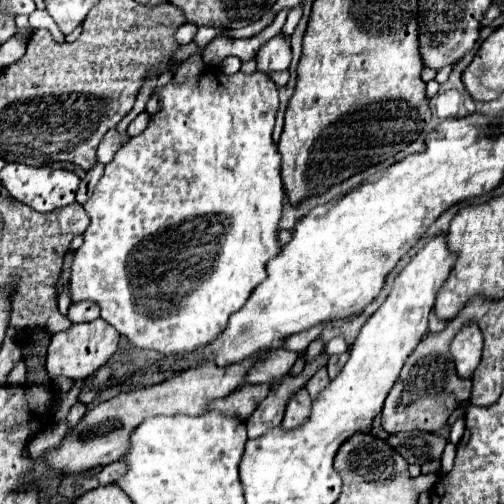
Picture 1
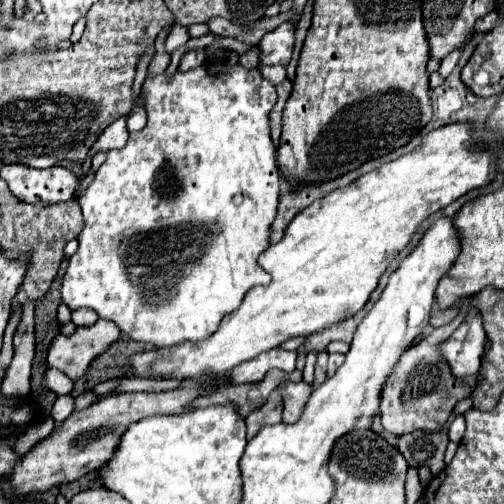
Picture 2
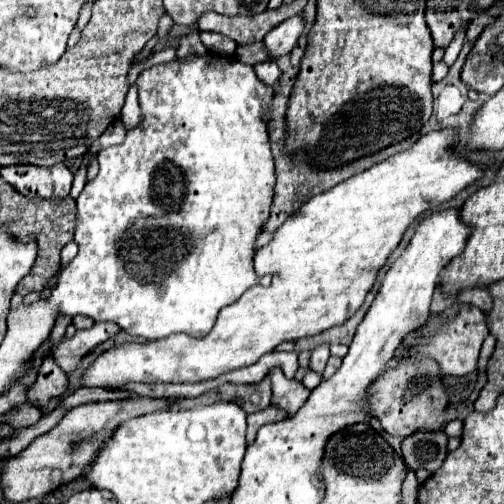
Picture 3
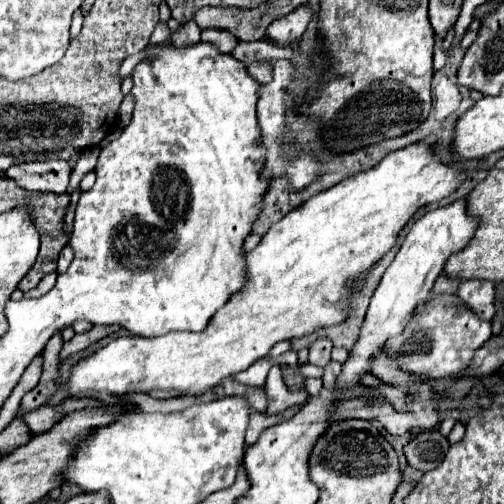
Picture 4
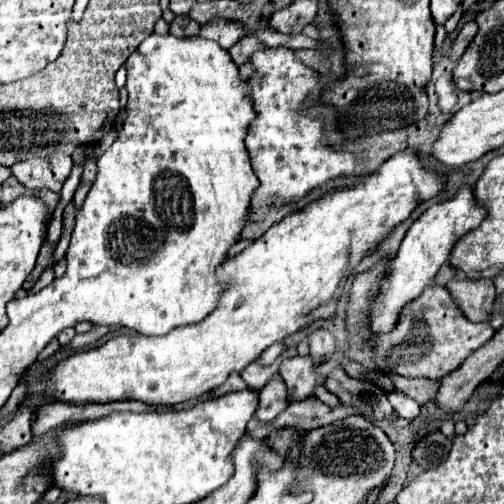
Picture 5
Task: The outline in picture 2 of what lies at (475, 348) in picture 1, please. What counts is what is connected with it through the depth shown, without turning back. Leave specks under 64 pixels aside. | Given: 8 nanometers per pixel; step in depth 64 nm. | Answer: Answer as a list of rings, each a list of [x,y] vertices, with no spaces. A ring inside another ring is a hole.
[[[468,308],[468,314],[472,316],[472,322],[464,320],[452,336],[438,346],[438,352],[444,354],[444,360],[450,364],[450,372],[456,378],[476,376],[482,364],[486,332],[482,328],[480,312],[476,312],[476,308]]]

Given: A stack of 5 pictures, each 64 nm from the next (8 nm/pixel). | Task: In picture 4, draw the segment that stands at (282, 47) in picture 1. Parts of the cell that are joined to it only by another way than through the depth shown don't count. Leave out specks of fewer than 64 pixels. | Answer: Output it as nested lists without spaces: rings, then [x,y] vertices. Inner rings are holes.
[[[304,4],[304,6],[296,8],[296,12],[290,12],[288,16],[276,18],[268,26],[266,36],[274,44],[278,44],[278,42],[284,42],[286,44],[286,42],[298,40],[304,34],[304,30],[306,30],[308,22],[312,20],[312,16],[314,16],[314,10],[308,4]]]

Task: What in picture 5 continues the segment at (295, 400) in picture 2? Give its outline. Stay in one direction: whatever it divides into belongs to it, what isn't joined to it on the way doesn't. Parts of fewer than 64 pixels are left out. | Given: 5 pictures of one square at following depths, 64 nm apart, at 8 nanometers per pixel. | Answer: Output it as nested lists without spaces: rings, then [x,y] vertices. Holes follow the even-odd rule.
[[[270,380],[262,390],[260,390],[260,404],[256,410],[256,418],[260,422],[272,422],[286,406],[288,394],[286,394],[286,384],[278,380]]]

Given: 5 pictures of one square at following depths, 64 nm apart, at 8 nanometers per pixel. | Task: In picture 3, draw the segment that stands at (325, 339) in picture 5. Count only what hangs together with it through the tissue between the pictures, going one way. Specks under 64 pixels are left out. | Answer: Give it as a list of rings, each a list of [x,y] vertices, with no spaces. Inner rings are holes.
[[[320,344],[320,346],[316,346],[316,348],[310,352],[310,368],[312,368],[314,372],[318,372],[318,374],[322,374],[322,370],[324,370],[328,358],[330,358],[330,350],[328,350],[328,348],[330,348],[328,344]]]

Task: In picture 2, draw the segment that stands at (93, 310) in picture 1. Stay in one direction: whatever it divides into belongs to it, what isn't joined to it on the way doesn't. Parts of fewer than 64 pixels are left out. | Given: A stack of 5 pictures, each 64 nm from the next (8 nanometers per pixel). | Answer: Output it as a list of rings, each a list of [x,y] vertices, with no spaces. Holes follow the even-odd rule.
[[[80,308],[80,310],[72,312],[72,322],[74,322],[76,326],[92,326],[96,320],[98,320],[96,312],[92,312],[92,310],[88,310],[88,308]]]

